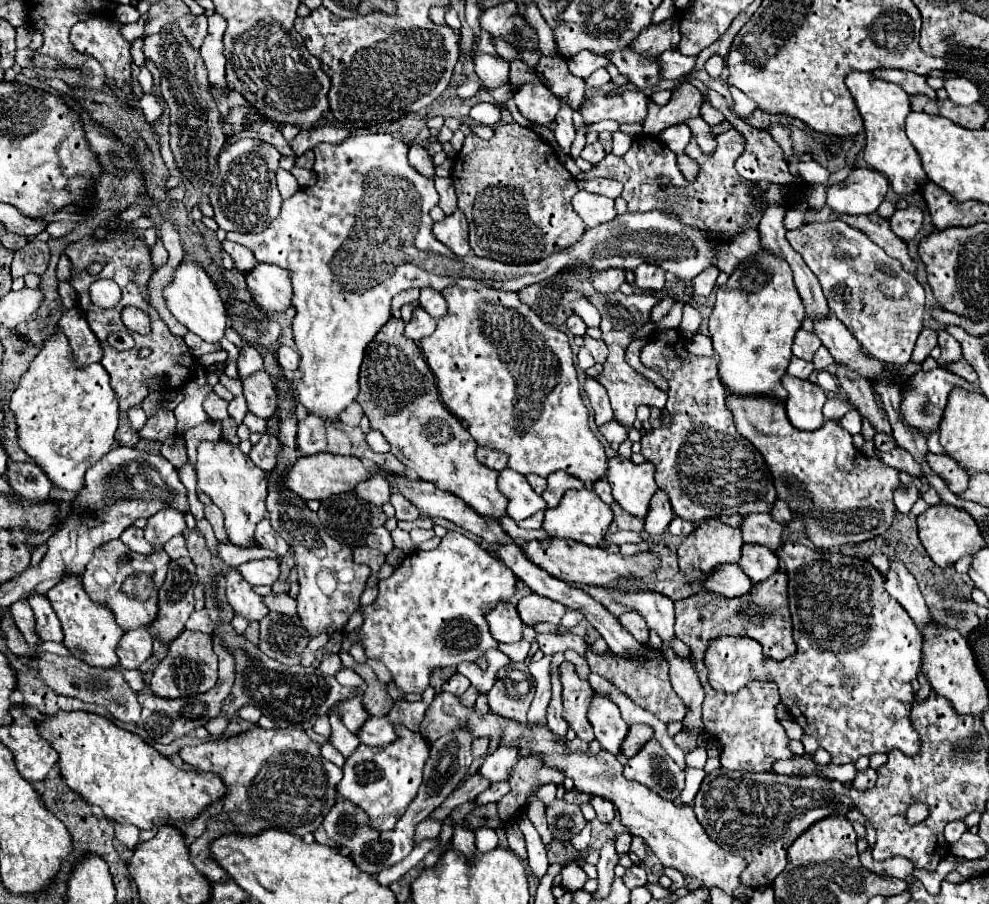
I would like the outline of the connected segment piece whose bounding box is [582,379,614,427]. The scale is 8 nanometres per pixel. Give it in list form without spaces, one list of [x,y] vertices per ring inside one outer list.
[[[586,379],[582,389],[586,391],[586,397],[590,399],[590,405],[594,409],[594,421],[598,427],[608,423],[610,419],[614,419],[610,401],[608,401],[608,393],[604,391],[604,387],[596,379]]]

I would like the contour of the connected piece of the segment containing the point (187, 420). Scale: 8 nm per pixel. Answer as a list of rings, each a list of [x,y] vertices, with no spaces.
[[[192,381],[186,383],[186,387],[182,389],[184,401],[174,409],[174,415],[176,415],[176,421],[178,421],[176,429],[180,433],[184,433],[186,429],[190,429],[190,427],[208,419],[208,415],[202,409],[202,401],[210,391],[212,391],[212,387],[198,387]]]

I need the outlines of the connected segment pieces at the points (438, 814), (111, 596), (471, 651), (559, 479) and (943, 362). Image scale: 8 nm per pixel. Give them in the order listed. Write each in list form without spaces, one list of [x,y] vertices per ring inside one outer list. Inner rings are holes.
[[[476,771],[474,775],[466,777],[466,781],[464,781],[458,789],[454,789],[454,793],[432,813],[432,817],[444,821],[444,819],[450,815],[450,811],[452,811],[454,807],[474,801],[474,799],[476,799],[482,791],[486,791],[488,787],[490,787],[490,781],[488,781],[486,777],[480,777],[480,773]]]
[[[114,539],[114,541],[108,541],[104,545],[100,545],[94,553],[94,557],[88,561],[84,573],[82,573],[82,585],[86,589],[86,593],[94,599],[94,601],[102,601],[106,603],[114,617],[116,617],[116,623],[128,631],[128,629],[138,629],[138,627],[148,627],[154,619],[156,619],[156,613],[158,613],[158,599],[156,599],[156,589],[160,589],[160,585],[164,583],[164,577],[166,577],[166,571],[168,571],[168,563],[170,563],[170,557],[168,553],[154,553],[154,555],[140,555],[140,553],[134,553],[130,551],[120,539]],[[136,573],[146,573],[152,577],[154,581],[154,593],[150,595],[150,599],[146,601],[134,601],[130,599],[120,587],[124,583],[126,577],[130,575],[136,575]]]
[[[450,531],[436,549],[408,555],[402,565],[396,567],[392,577],[380,581],[378,599],[364,607],[364,623],[350,633],[350,639],[352,643],[360,639],[366,647],[366,655],[382,661],[404,693],[422,693],[436,667],[456,667],[462,661],[474,661],[490,647],[498,647],[498,641],[488,631],[484,613],[498,601],[510,601],[514,591],[516,575],[500,559],[490,557],[466,535]]]
[[[556,471],[548,477],[548,487],[542,493],[542,499],[546,501],[548,507],[556,507],[560,503],[560,497],[564,495],[564,491],[568,489],[582,489],[584,483],[578,481],[576,477],[564,473],[564,471]]]
[[[940,331],[940,333],[938,333],[938,347],[942,349],[940,357],[936,359],[936,363],[938,363],[940,367],[946,367],[946,365],[956,363],[956,361],[960,361],[960,359],[962,359],[960,345],[956,343],[956,339],[952,339],[952,337],[950,337],[948,333],[944,333],[944,331]]]

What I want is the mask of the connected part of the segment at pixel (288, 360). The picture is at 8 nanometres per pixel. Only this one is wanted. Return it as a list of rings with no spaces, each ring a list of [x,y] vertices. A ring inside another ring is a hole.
[[[280,345],[278,349],[276,349],[276,359],[278,359],[278,365],[288,373],[288,371],[294,371],[296,367],[298,367],[298,361],[300,361],[300,357],[298,357],[298,353],[292,349],[292,347],[288,347],[288,345]]]

